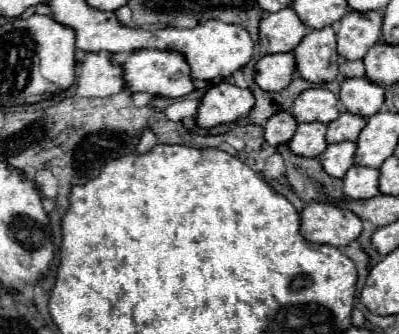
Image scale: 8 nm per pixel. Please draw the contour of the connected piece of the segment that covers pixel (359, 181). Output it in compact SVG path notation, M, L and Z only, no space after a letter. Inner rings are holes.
M352 166L342 178L344 196L352 200L366 200L378 196L378 170L366 166Z

